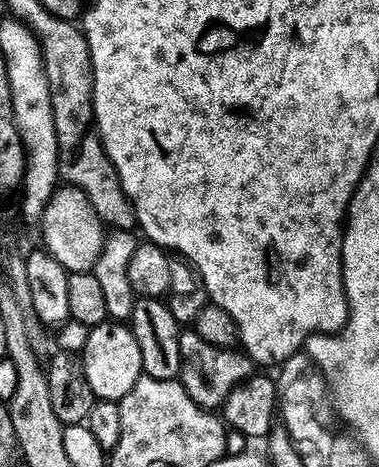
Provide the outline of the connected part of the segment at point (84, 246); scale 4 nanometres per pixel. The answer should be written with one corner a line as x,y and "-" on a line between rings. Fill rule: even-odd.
68,185
58,186
51,201
47,201
47,209
42,217
39,230
44,250
49,252
59,265
70,271
92,271
103,253
107,228
101,218
95,213
91,201
87,201
84,193
78,187

